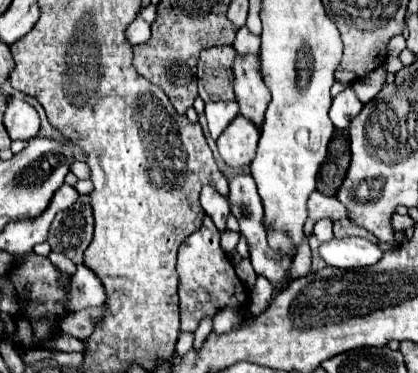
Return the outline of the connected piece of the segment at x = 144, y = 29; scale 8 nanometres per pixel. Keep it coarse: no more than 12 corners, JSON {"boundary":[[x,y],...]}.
{"boundary":[[138,18],[128,26],[132,46],[150,38],[150,24]]}

